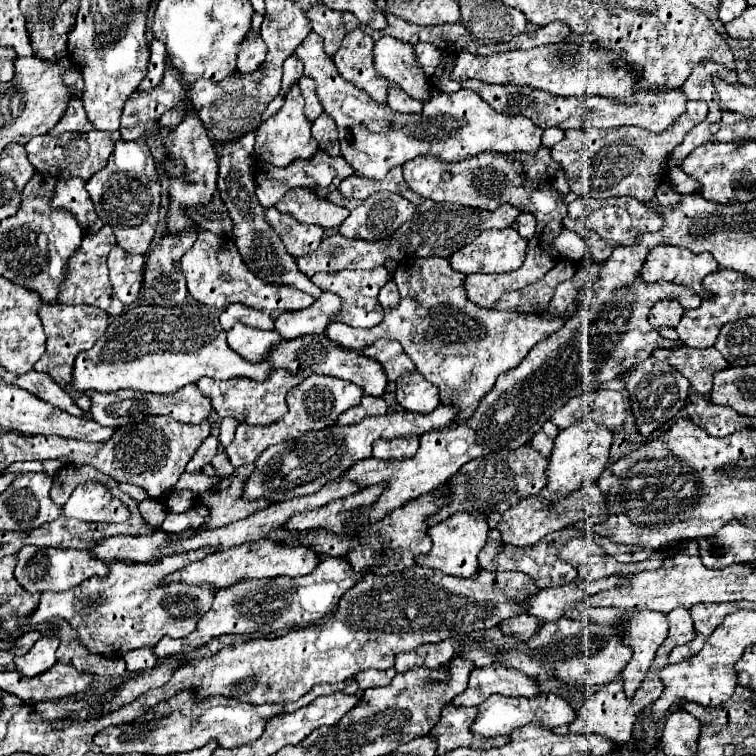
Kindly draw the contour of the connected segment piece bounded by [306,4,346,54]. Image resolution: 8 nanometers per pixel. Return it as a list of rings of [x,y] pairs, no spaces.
[[[316,4],[306,12],[306,16],[308,16],[310,24],[312,24],[312,30],[322,36],[326,52],[336,54],[338,48],[340,48],[342,38],[346,36],[342,14],[336,12],[336,10],[324,8],[322,4]]]

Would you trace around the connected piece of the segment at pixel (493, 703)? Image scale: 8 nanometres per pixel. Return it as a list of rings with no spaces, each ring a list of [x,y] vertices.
[[[542,694],[536,698],[508,698],[508,696],[490,696],[486,702],[482,702],[478,706],[478,716],[472,722],[472,730],[478,736],[506,736],[510,734],[514,728],[522,728],[526,724],[534,724],[540,722],[544,728],[552,730],[556,726],[562,724],[570,724],[576,718],[574,710],[570,708],[570,704],[554,694]]]

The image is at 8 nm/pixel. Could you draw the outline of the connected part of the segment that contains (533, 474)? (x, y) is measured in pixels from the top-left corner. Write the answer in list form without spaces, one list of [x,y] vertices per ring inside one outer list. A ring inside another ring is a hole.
[[[524,444],[518,450],[504,450],[498,454],[488,454],[464,464],[452,478],[452,502],[440,510],[440,514],[432,516],[428,524],[436,524],[446,516],[466,510],[466,512],[504,512],[512,504],[518,504],[522,498],[538,496],[546,484],[548,458],[536,452],[530,444]]]

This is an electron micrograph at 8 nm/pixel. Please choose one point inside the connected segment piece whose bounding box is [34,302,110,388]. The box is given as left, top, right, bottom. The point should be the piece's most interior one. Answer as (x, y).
(70, 329)

